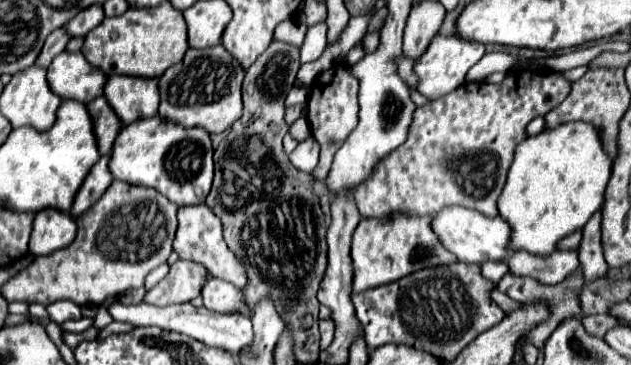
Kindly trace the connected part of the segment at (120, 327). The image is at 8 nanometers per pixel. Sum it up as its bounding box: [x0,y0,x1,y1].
[99,321,133,337]

